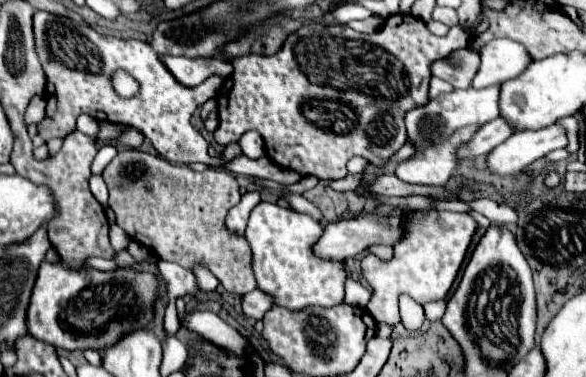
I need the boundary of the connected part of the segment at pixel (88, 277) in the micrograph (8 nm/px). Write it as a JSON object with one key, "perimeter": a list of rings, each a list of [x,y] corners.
{"perimeter":[[[42,262],[26,312],[28,334],[64,350],[104,348],[114,344],[124,332],[146,326],[152,320],[152,304],[158,280],[154,274],[132,268],[116,272],[84,270],[68,272],[62,264]]]}

